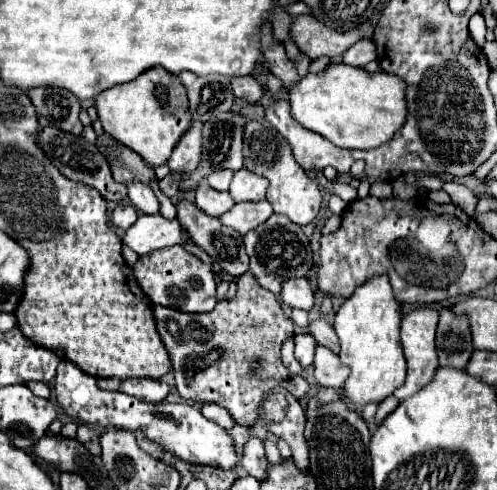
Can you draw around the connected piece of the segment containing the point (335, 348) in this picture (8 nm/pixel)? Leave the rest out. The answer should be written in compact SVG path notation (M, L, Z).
M317 318L315 322L311 322L311 324L309 324L309 332L313 334L313 338L315 338L321 346L325 346L325 348L329 348L331 352L339 354L339 338L337 338L335 330L333 330L323 318Z

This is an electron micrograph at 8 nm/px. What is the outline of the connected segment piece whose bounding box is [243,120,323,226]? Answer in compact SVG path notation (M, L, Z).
M249 120L247 128L245 128L245 144L243 144L245 166L247 166L247 170L251 170L259 176L265 176L269 180L267 198L273 204L275 212L287 214L291 218L291 222L295 222L299 226L311 224L315 220L315 216L319 214L319 208L323 202L319 184L295 162L291 144L285 138L283 138L283 142L279 142L279 140L281 140L281 136L277 130Z

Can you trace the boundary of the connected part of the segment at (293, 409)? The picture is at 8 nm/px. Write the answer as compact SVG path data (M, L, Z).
M285 392L285 398L289 402L285 418L281 422L271 422L269 428L271 428L273 434L283 438L291 446L295 466L303 472L309 472L309 448L307 448L307 442L305 442L305 436L303 436L305 412L303 412L301 404L289 392Z

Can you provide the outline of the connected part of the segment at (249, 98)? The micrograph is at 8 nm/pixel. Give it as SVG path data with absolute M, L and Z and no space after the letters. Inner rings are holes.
M243 76L243 78L233 78L233 92L237 98L255 104L265 96L265 86L255 76Z

